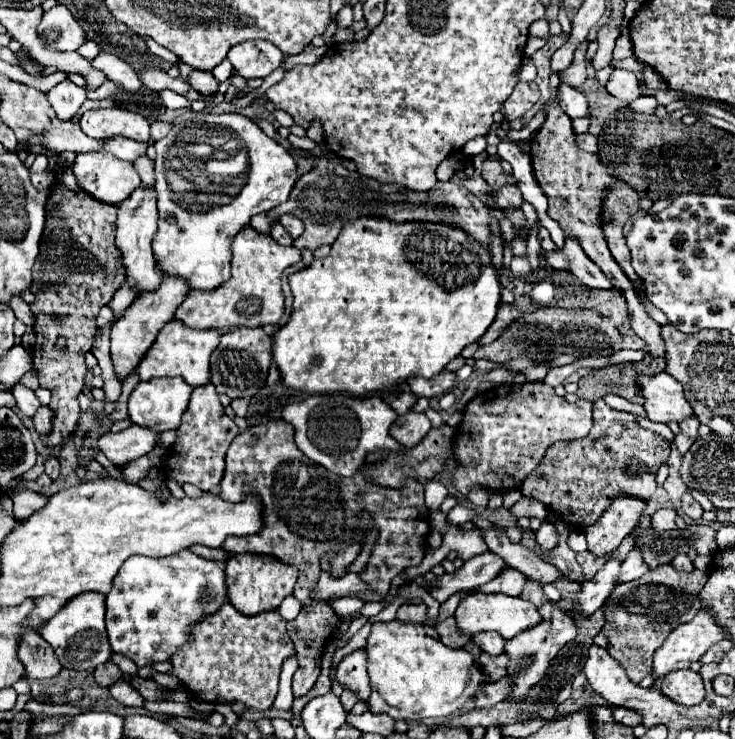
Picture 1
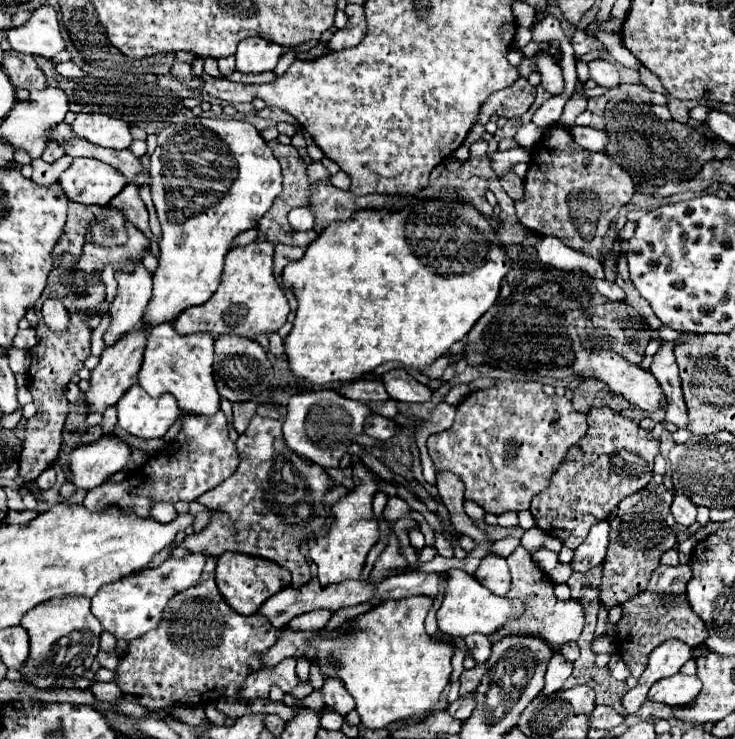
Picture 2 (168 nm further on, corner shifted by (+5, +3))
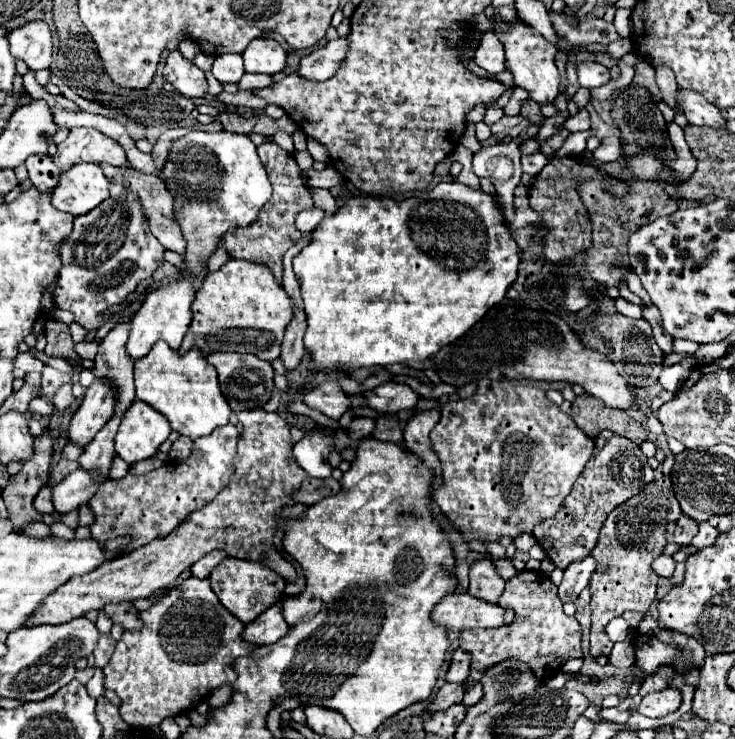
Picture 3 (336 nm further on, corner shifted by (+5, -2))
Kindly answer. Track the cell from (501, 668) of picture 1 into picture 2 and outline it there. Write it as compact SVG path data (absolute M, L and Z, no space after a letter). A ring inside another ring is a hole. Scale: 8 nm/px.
M484 663L482 665L476 665L474 669L470 671L464 671L460 675L460 697L466 697L470 695L478 685L480 685L480 675L484 673Z

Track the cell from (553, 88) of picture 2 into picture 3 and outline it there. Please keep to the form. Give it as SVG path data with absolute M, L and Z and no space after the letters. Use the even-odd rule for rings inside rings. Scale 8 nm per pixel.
M510 6L496 8L496 16L504 22L514 24L506 34L496 30L496 34L502 40L504 50L506 50L506 68L510 68L514 74L514 86L526 88L530 92L530 98L536 100L538 104L550 104L560 94L560 72L554 64L554 56L556 56L558 48L554 44L550 44L542 34L538 34L532 26L524 24L518 18L514 8L510 8Z

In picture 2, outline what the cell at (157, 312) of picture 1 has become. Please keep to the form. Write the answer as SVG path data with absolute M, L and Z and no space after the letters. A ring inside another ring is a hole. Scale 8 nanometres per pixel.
M138 327L136 331L132 331L132 335L126 335L126 339L116 343L116 347L106 347L102 351L100 363L90 377L90 389L86 391L86 397L84 397L90 413L104 413L108 407L116 405L120 397L136 383L136 375L140 371L140 363L144 355L144 343L146 343L146 335Z

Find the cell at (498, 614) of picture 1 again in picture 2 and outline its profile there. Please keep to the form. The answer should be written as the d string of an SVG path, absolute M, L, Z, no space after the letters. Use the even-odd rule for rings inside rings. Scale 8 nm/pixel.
M450 569L448 577L448 589L444 593L444 601L436 613L438 629L452 637L466 637L472 633L492 635L492 631L498 631L508 619L520 617L524 611L524 605L520 599L508 599L508 597L496 597L486 587L476 583L476 579L460 569Z

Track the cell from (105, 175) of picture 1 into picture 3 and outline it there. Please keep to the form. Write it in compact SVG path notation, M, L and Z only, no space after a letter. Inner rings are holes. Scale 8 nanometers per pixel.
M76 164L76 168L62 172L52 192L52 204L72 216L82 216L110 196L108 188L110 182L98 164Z

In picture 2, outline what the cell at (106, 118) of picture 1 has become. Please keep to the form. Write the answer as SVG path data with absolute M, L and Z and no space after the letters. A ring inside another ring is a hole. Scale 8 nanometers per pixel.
M80 113L70 125L74 137L86 139L108 149L128 149L132 143L130 127L122 119L114 119L102 113Z

